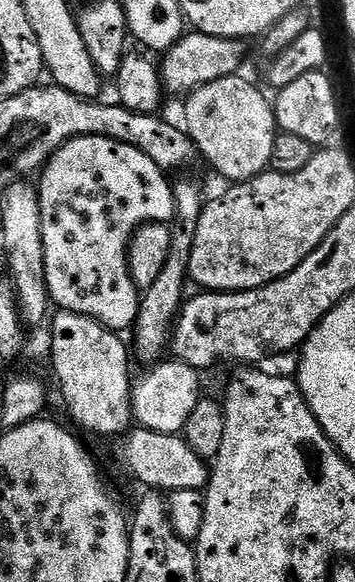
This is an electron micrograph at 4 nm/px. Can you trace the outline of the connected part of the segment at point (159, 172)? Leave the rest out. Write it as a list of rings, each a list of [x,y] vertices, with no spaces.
[[[79,135],[77,138],[63,143],[56,151],[52,152],[51,158],[43,164],[41,174],[38,178],[39,177],[39,181],[37,180],[37,188],[44,241],[44,281],[47,282],[47,293],[50,302],[54,304],[59,311],[72,311],[78,315],[95,319],[102,327],[107,327],[116,333],[123,333],[126,327],[127,330],[134,328],[138,317],[141,291],[135,286],[134,279],[130,273],[128,247],[131,244],[131,239],[134,237],[135,232],[147,223],[167,225],[172,222],[175,216],[175,192],[172,181],[167,180],[170,178],[165,174],[163,168],[153,165],[153,161],[149,161],[149,157],[145,157],[145,153],[141,153],[141,149],[133,149],[133,145],[118,143],[117,141],[106,139],[100,135]]]

